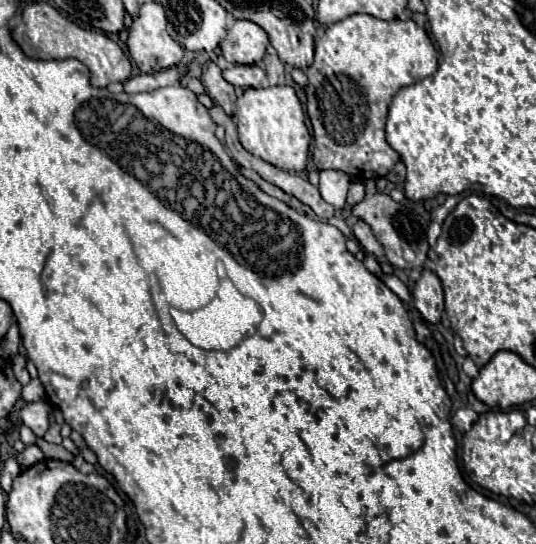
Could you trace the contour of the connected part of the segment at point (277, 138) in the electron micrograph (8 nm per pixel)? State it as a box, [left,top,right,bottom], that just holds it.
[237,85,311,171]

